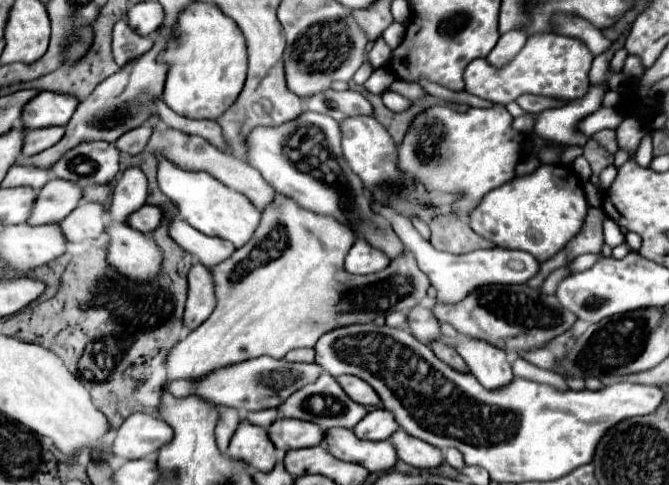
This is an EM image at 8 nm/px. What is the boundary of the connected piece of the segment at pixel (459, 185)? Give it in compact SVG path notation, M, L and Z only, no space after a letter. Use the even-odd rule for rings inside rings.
M495 104L493 108L469 108L463 114L445 106L433 106L413 120L399 146L399 168L427 186L427 190L463 192L463 198L453 202L453 208L455 214L467 218L483 194L515 178L515 164L525 154L521 150L525 134L515 132L511 120L503 104Z

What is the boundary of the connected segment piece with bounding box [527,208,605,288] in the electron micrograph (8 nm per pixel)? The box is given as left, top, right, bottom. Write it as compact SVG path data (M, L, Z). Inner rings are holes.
M589 208L589 214L587 214L587 220L585 220L585 226L583 226L581 234L577 234L557 256L543 262L541 268L539 268L539 274L535 278L531 278L527 282L527 286L539 288L539 284L553 270L561 268L561 266L567 266L573 258L577 258L581 254L601 254L603 244L605 244L603 242L603 218L605 218L603 208Z

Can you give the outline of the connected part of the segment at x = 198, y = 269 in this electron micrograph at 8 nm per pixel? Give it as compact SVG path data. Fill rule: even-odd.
M195 264L189 272L189 292L187 292L183 324L189 330L195 330L199 324L207 320L213 308L215 308L215 296L213 296L211 274L203 264Z

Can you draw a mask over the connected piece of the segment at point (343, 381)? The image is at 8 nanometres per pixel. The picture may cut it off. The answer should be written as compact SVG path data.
M339 376L337 382L343 386L343 390L355 402L359 402L363 406L377 406L379 404L379 396L375 394L375 390L371 390L371 386L367 382L363 382L361 378L355 378L355 376Z

